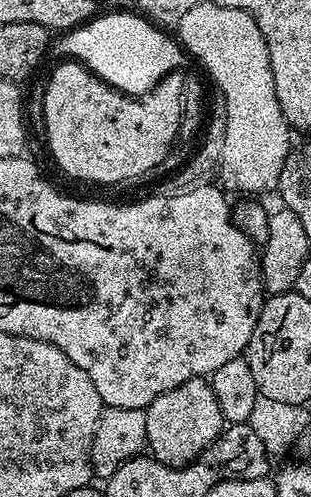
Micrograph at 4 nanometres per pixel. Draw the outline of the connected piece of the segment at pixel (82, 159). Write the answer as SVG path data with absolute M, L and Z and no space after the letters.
M62 60L51 72L42 98L46 138L59 168L86 182L126 182L154 172L182 130L182 76L167 74L147 94L131 96L102 81L81 62Z

